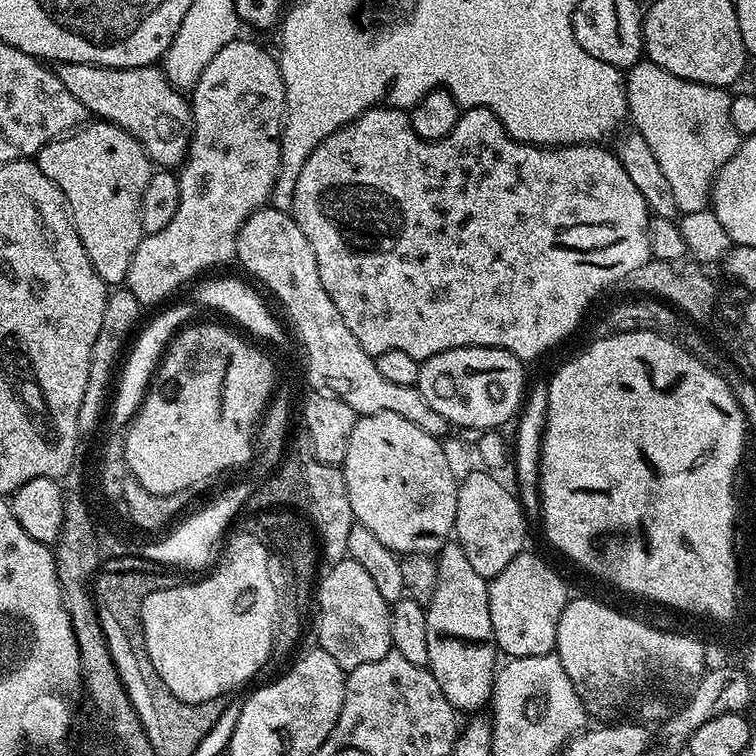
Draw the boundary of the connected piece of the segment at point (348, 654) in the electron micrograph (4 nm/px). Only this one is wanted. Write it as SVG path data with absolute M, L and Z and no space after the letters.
M344 559L333 563L328 569L324 577L319 577L320 589L316 592L320 613L316 616L315 643L345 670L386 658L386 654L393 651L390 634L392 609L386 598L382 598L378 586L374 586L370 574L366 574L358 562Z

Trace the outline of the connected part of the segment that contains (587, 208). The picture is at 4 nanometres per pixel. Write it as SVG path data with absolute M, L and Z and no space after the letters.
M377 106L367 108L365 112L356 120L350 121L346 126L342 126L334 134L330 134L306 158L306 166L298 174L298 182L294 186L294 198L292 199L291 216L296 219L298 226L302 226L302 234L306 234L306 242L310 242L310 247L314 249L314 258L318 262L318 278L322 278L322 286L326 286L326 294L338 306L338 314L342 314L342 322L350 326L350 334L358 338L358 346L366 350L366 354L372 357L378 357L386 354L386 350L402 350L410 354L410 358L418 361L429 360L434 354L442 354L446 350L455 348L501 348L510 354L514 354L521 362L529 362L535 356L540 356L543 352L551 350L555 344L560 344L576 327L580 324L580 319L584 316L584 311L592 304L595 296L603 294L607 288L612 288L616 283L624 282L628 275L637 270L644 263L648 262L652 256L652 242L650 239L650 211L648 204L644 201L642 194L634 183L631 182L626 170L623 169L616 156L615 151L608 152L599 143L594 144L565 144L563 146L541 146L539 144L524 144L520 140L513 140L511 134L502 126L502 122L491 112L489 108L469 108L461 111L458 122L450 134L441 140L424 140L412 129L411 115L402 108L389 108L387 106Z

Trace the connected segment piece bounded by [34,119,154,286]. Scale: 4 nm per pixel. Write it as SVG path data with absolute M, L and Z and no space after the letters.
M97 119L92 123L96 124L91 124L91 122L85 123L83 126L77 127L75 130L61 136L60 139L52 140L46 146L42 146L42 150L37 152L34 157L34 163L42 170L42 174L46 174L46 178L50 178L50 182L54 182L54 186L58 186L58 190L62 190L64 202L68 206L68 215L72 218L74 230L86 250L86 258L90 258L98 278L102 278L105 284L109 286L120 286L128 279L128 271L130 270L130 262L134 258L134 250L138 250L140 241L145 235L140 225L140 203L142 202L142 190L146 190L146 182L150 182L154 165L149 160L147 154L144 153L144 147L124 128L119 128L118 125L109 124L107 120L101 119Z

